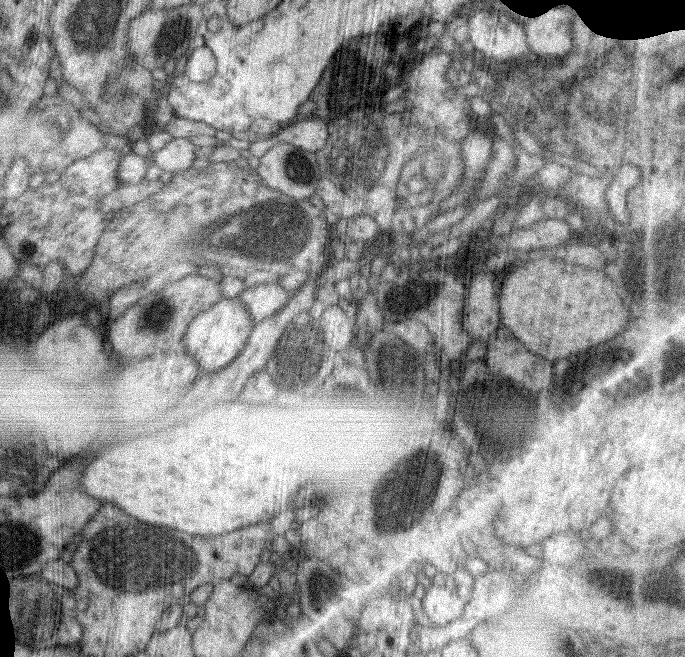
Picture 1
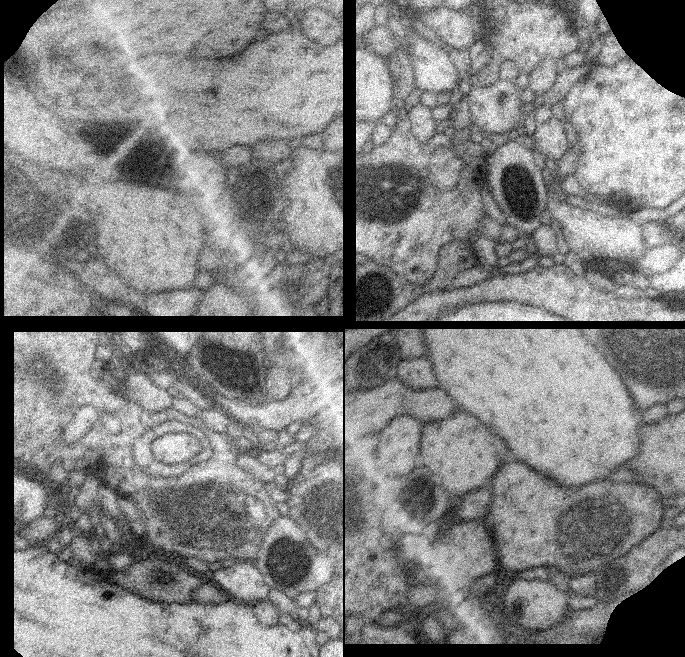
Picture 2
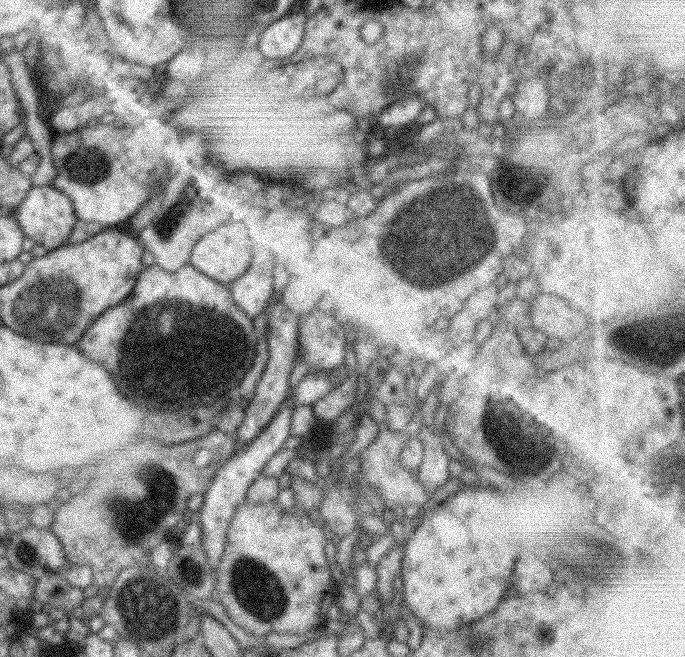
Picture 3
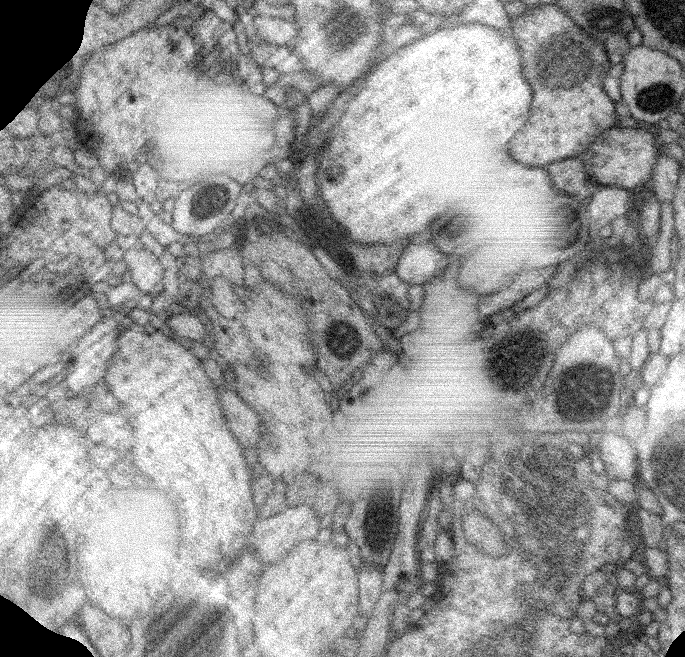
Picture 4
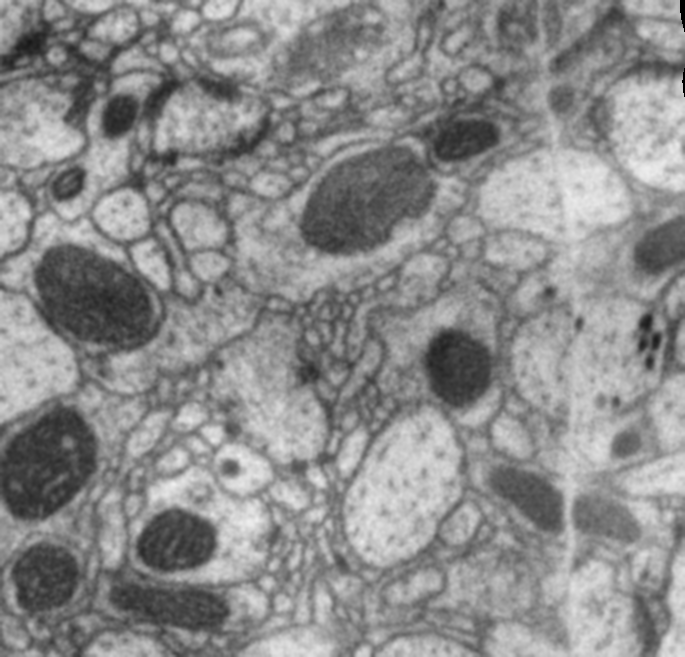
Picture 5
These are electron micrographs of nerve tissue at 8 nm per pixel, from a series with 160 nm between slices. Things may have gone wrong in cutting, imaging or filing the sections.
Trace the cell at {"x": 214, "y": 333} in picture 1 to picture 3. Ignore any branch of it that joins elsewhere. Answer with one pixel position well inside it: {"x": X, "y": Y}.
{"x": 224, "y": 254}

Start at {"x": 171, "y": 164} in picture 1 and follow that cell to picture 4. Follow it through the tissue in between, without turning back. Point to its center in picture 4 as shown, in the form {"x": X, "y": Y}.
{"x": 679, "y": 327}

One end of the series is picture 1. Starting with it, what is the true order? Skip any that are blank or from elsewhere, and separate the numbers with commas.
1, 2, 4, 5, 3

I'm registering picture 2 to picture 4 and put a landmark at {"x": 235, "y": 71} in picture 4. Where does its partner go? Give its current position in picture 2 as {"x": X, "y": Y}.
{"x": 638, "y": 245}

